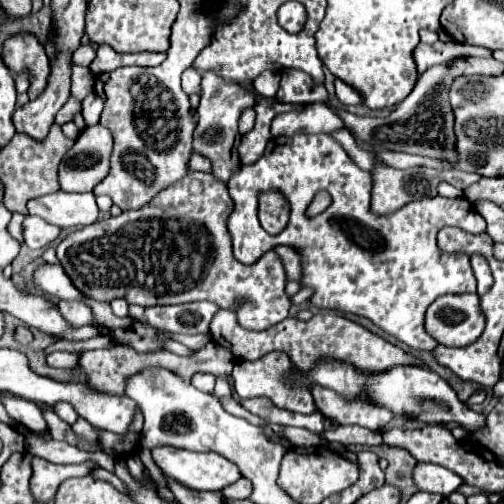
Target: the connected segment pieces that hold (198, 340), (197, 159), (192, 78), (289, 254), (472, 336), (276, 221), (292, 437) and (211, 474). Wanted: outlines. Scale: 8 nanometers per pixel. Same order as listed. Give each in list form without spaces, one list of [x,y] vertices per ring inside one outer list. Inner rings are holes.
[[[205,333],[205,335],[169,335],[169,337],[173,337],[175,341],[187,345],[189,349],[201,349],[203,345],[207,345],[211,341],[209,333]]]
[[[193,153],[191,159],[189,159],[189,169],[193,169],[193,171],[207,171],[209,173],[211,171],[211,163],[205,157]]]
[[[189,67],[189,69],[183,73],[183,91],[185,91],[187,95],[193,95],[193,93],[201,95],[199,85],[201,85],[201,73],[195,73],[195,69]]]
[[[279,245],[273,251],[281,257],[287,279],[289,281],[299,281],[299,255],[291,247],[287,247],[287,245]]]
[[[477,293],[441,295],[425,313],[425,331],[445,347],[465,347],[483,333]]]
[[[266,191],[259,201],[258,218],[269,233],[279,233],[287,225],[289,209],[279,191]]]
[[[283,427],[283,435],[289,439],[291,445],[299,445],[299,447],[311,447],[311,445],[321,445],[319,435],[305,431],[305,429],[297,429],[297,427]]]
[[[155,447],[151,453],[153,453],[153,461],[159,465],[163,475],[179,481],[181,485],[185,485],[189,489],[221,491],[223,487],[235,483],[241,477],[239,469],[231,461],[227,461],[225,457],[221,457],[217,453],[193,453],[193,451],[175,449],[175,447]]]

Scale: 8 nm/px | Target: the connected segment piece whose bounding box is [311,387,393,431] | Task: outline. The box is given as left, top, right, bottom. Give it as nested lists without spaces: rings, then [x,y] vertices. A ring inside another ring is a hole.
[[[315,387],[311,393],[315,397],[317,409],[325,417],[337,421],[339,425],[361,425],[371,431],[379,431],[383,425],[387,425],[393,419],[393,415],[387,409],[379,409],[363,401],[347,403],[343,397],[331,393],[331,389]]]

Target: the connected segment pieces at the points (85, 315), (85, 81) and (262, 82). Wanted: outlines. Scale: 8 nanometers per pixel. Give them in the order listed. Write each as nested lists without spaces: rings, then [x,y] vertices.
[[[59,301],[57,303],[61,317],[71,325],[71,327],[83,327],[91,323],[91,309],[87,305],[79,305],[73,301]]]
[[[73,65],[73,73],[71,73],[71,79],[73,79],[71,97],[77,99],[77,101],[83,101],[83,97],[85,97],[89,91],[93,91],[93,79],[89,79],[87,73],[89,73],[89,69]]]
[[[265,71],[253,81],[255,90],[265,97],[273,97],[279,89],[281,75],[274,71]]]

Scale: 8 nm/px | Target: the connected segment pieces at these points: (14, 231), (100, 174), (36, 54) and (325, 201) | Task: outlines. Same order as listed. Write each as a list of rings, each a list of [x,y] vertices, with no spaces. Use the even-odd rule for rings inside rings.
[[[13,213],[13,217],[11,217],[11,221],[9,221],[9,235],[11,237],[15,237],[17,241],[23,241],[23,235],[21,235],[21,223],[23,223],[23,215],[21,213]]]
[[[85,127],[75,145],[59,165],[59,185],[67,193],[85,193],[107,175],[111,153],[111,133],[101,127]]]
[[[15,33],[5,39],[1,59],[15,75],[29,75],[29,99],[35,99],[43,91],[43,85],[47,85],[49,59],[43,43],[33,33]]]
[[[319,192],[315,195],[311,205],[307,209],[307,216],[315,217],[317,213],[323,212],[331,204],[331,197],[327,192]]]

